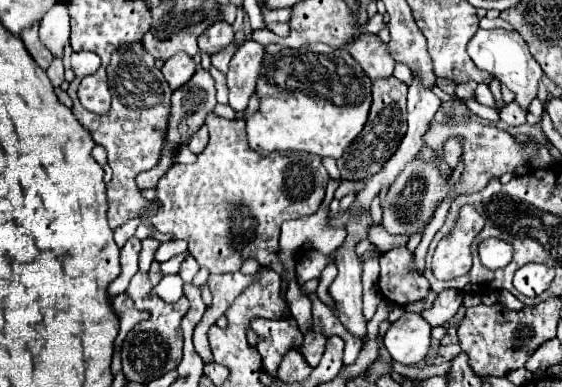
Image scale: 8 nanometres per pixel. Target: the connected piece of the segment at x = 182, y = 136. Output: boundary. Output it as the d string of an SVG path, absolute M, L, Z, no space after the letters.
M199 68L187 84L183 84L181 88L177 88L173 92L171 102L173 102L173 108L171 108L171 116L169 116L169 126L167 126L167 134L165 134L165 144L163 144L163 150L161 150L161 158L159 158L159 162L157 162L157 166L153 170L141 172L137 176L137 186L139 188L155 188L155 184L159 182L159 178L165 176L167 170L173 166L173 154L179 150L179 146L189 144L189 138L205 124L207 114L213 112L217 100L215 100L215 86L213 86L211 74L207 70L203 70L203 68Z

